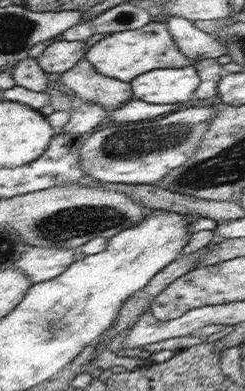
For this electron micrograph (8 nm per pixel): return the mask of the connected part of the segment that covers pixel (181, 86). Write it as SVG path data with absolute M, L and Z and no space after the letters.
M193 64L163 67L140 74L129 84L133 99L150 104L183 104L193 100L200 76Z

